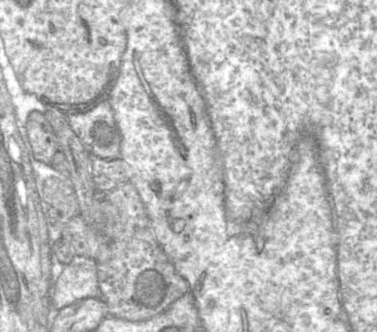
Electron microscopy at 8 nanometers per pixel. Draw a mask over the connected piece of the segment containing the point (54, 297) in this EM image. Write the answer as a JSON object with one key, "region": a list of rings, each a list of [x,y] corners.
{"region":[[[76,256],[66,265],[55,286],[50,283],[49,297],[54,309],[62,309],[81,299],[101,298],[96,261]]]}

